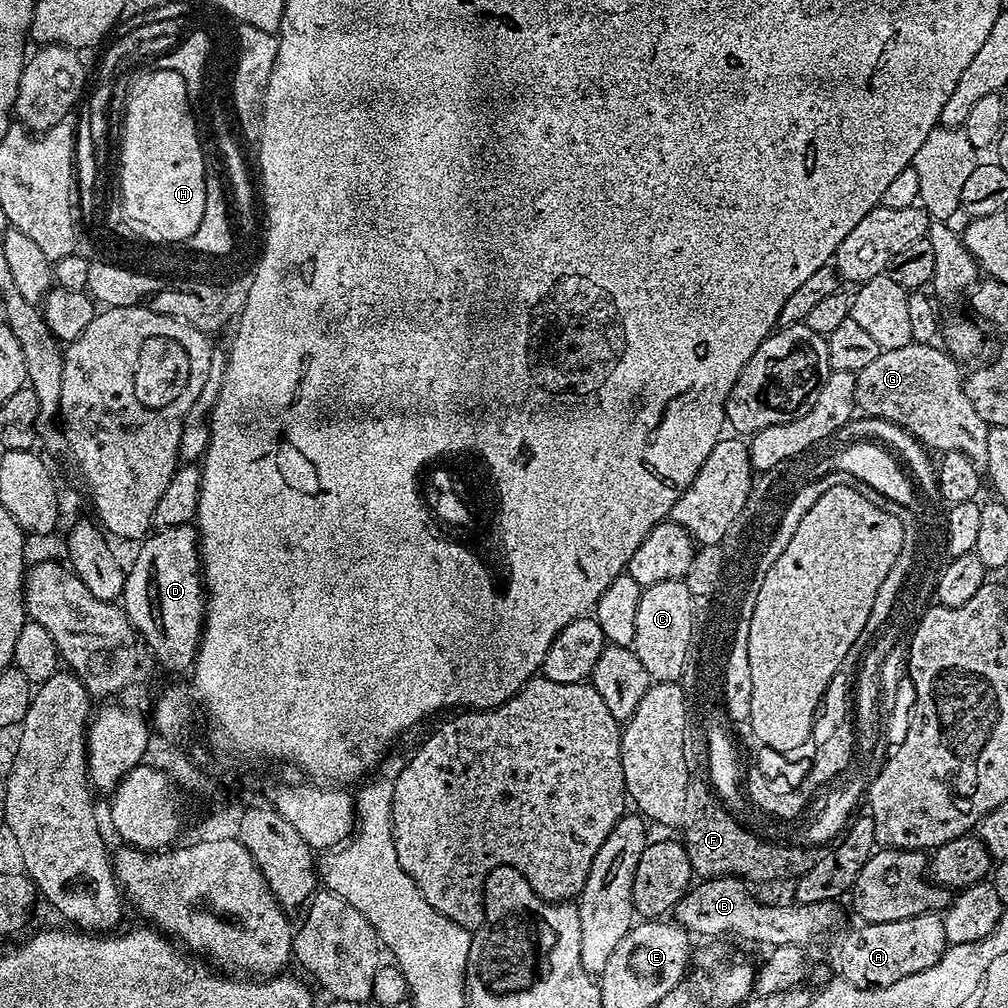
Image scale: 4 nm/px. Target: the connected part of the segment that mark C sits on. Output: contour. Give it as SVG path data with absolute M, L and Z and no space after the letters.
M683 579L654 582L645 587L638 602L638 626L634 629L632 651L646 668L653 681L670 684L681 679L683 668L692 651L692 627L697 623L698 612L694 607L689 588Z

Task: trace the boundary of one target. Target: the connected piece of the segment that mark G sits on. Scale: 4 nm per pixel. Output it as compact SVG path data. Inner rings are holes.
M910 343L898 346L898 350L881 350L878 358L856 373L856 406L865 417L873 420L888 420L915 436L925 448L936 454L957 452L966 454L970 462L984 470L988 466L989 424L982 422L964 389L965 373L960 373L961 365L949 356L943 347L935 343Z

